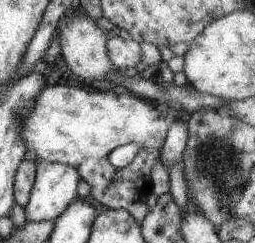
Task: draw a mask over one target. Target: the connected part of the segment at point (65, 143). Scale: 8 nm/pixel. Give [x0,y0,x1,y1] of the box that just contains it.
[19,84,170,223]

